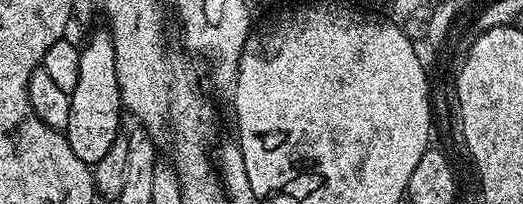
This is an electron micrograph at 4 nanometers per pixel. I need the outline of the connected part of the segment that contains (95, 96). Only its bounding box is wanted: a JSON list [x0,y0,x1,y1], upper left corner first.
[66,29,121,165]

